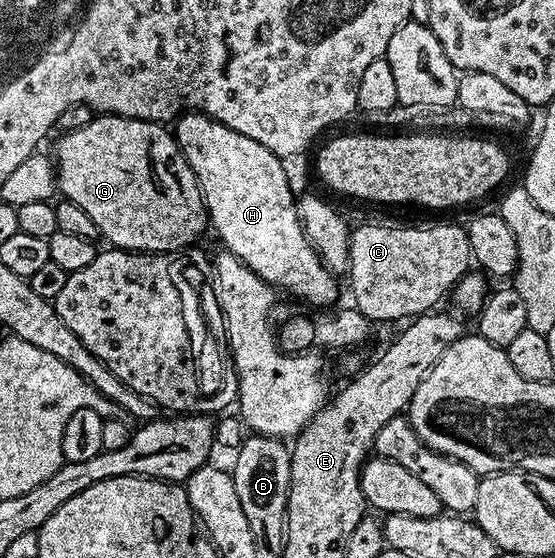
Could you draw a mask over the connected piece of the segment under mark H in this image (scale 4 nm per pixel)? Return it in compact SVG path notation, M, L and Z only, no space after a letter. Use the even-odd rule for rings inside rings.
M197 111L183 112L173 122L172 132L188 167L192 167L196 175L209 224L226 244L223 245L225 252L240 258L256 276L274 286L275 290L282 292L283 289L310 305L333 306L333 301L338 297L335 274L322 262L322 256L306 238L302 221L298 217L296 192L290 186L290 177L282 166L285 165L283 158L268 151L268 147L260 147L256 139L248 139L248 135L240 135L240 131L232 131L232 127L224 127L224 123Z

